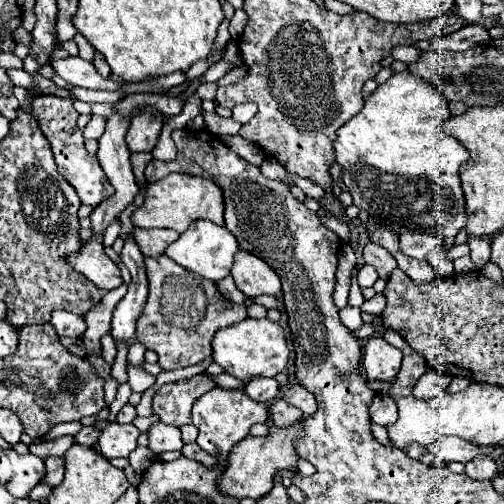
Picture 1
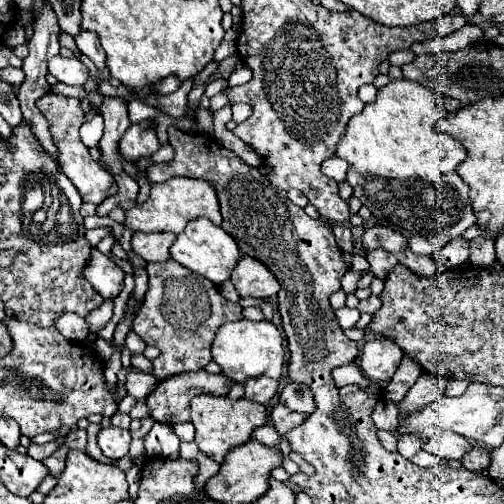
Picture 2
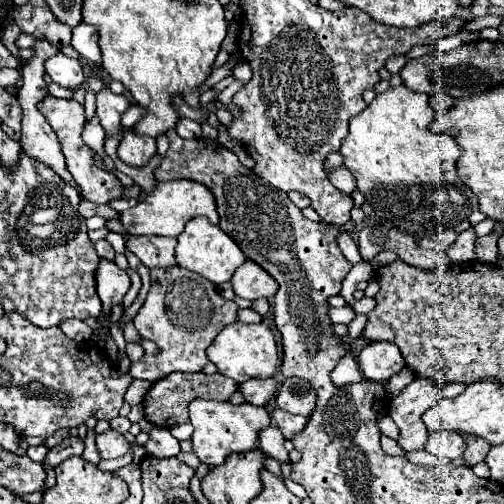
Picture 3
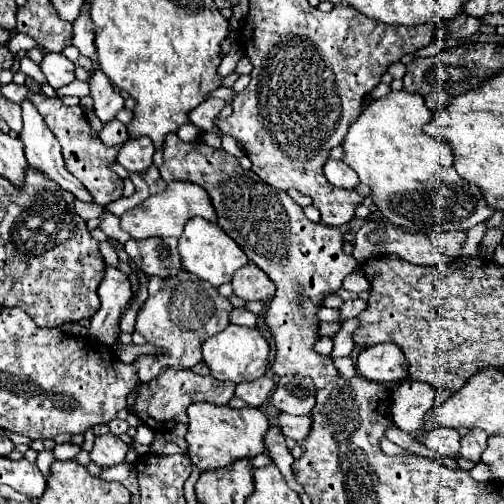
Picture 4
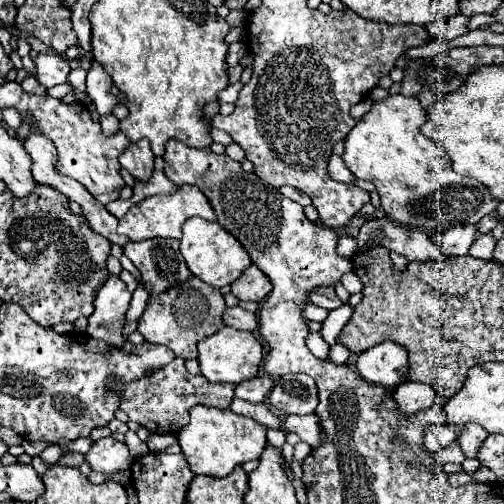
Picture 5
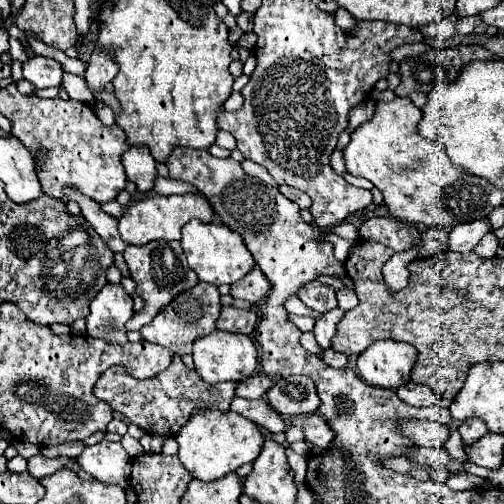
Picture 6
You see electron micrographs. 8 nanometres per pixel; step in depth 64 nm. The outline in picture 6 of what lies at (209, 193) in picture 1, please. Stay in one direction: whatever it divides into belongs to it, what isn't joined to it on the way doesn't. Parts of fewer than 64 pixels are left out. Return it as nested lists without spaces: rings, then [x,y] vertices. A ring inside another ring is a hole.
[[[154,194],[128,206],[128,210],[118,222],[118,232],[126,244],[134,244],[134,246],[144,246],[152,240],[180,240],[182,226],[190,222],[192,218],[198,218],[202,222],[212,222],[214,216],[212,216],[212,208],[208,200],[196,194],[184,194],[184,196]]]

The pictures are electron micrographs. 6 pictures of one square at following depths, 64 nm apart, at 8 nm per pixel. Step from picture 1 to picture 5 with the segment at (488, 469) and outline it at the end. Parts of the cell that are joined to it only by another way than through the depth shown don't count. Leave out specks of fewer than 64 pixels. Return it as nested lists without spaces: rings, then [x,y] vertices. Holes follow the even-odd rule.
[[[466,424],[464,428],[460,428],[458,442],[460,442],[460,448],[464,450],[466,458],[476,458],[476,452],[482,446],[482,442],[486,440],[486,436],[488,436],[488,432],[484,432],[484,428],[480,428],[480,424]]]

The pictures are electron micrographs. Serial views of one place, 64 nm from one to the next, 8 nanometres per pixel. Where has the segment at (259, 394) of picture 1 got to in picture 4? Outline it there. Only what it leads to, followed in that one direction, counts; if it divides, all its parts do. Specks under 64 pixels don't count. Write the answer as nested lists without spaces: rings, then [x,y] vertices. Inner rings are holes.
[[[262,376],[258,380],[252,380],[252,382],[242,382],[236,386],[236,396],[242,398],[244,402],[248,402],[250,406],[262,406],[268,396],[272,394],[274,390],[274,380],[270,376]]]

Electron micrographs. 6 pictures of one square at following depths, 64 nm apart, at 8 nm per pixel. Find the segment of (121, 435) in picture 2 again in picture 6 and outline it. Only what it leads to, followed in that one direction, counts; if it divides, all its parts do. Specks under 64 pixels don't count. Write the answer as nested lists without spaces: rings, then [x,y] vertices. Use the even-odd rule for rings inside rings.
[[[102,440],[100,444],[86,446],[76,456],[76,462],[86,474],[102,484],[116,484],[120,488],[126,488],[130,484],[128,480],[132,460],[120,442]]]

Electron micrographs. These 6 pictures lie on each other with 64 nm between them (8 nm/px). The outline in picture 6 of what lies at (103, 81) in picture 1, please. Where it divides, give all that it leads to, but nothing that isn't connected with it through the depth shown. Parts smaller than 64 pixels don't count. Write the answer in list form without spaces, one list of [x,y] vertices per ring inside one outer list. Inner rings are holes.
[[[34,56],[28,62],[22,64],[24,78],[34,84],[34,88],[48,88],[58,86],[62,82],[62,66],[60,62],[46,58],[46,56]]]

